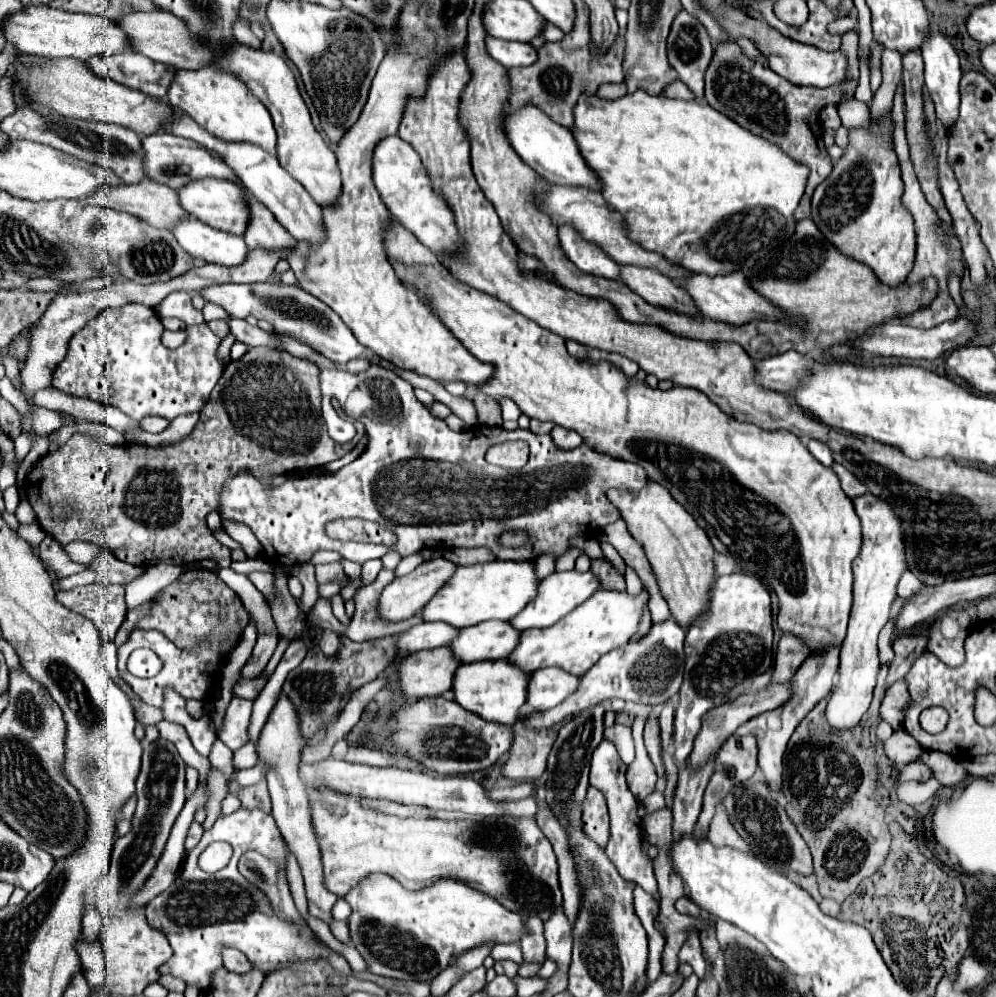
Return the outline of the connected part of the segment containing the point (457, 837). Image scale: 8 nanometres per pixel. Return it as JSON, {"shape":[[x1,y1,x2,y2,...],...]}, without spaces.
{"shape":[[317,791,311,803,311,815,323,855,325,885,337,897,345,897,359,881,363,881,371,873,385,873,389,877,395,877,405,889,411,891,425,889,439,879,457,879,489,893,503,907,519,911,519,915,523,917,539,917,541,921,547,921,563,905,557,879,557,859,551,843,539,831,535,819,491,817,489,831,487,823,483,821,455,823,455,819,445,819,443,823,443,819,399,819,377,811,367,811,357,799,333,791]]}

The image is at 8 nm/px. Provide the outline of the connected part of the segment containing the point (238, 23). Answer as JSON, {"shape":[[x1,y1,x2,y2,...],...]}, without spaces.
{"shape":[[243,17,235,19,233,35,235,35,235,39,239,39,239,43,251,45,251,47,255,47,255,49,259,49,259,47,261,47,261,41,253,35,253,31,251,31,251,27,249,27,249,21,247,21,247,19,243,19]]}

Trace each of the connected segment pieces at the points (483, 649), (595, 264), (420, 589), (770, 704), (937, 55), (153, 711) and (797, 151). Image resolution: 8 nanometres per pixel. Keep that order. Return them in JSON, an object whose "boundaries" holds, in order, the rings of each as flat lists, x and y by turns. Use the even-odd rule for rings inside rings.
{"boundaries":[[[483,621,473,627,461,629,453,639,451,649,463,663,503,659,513,653,521,637,509,621]],[[559,225,559,241,567,257,585,273,599,275,605,279,619,279,621,265,615,263,603,249,581,237,571,225]],[[431,559,431,561,425,561,421,563,413,573,405,575,405,577,399,577,399,579,393,579,381,593,381,599,379,599,379,615,387,621,403,621,403,619,409,619,417,613,423,611,427,599,431,599,441,587,443,583,447,583,451,579,451,575,455,573,457,565,449,559]],[[785,683,785,685,767,685,767,687,763,687,763,689,757,691,757,693,741,695,741,697,729,701,729,703,723,703,723,705,719,705,719,707,715,707,715,709,707,711,707,713,703,715,703,723,701,723,699,735,695,737,693,751,691,751,689,759,687,759,689,765,691,765,691,767,703,767,703,765,709,761,711,753,717,751,717,747,719,747,729,735,733,735,739,725,743,725,745,721,753,719,755,715,761,715,763,711,771,711,771,709,783,705,783,701,787,701,789,697,791,697,791,683]],[[935,27,929,31,929,39,921,49,923,61,925,61,925,87,929,91,931,101,935,103,935,115,937,119,951,129,957,123,959,117,959,79,961,79,961,67,959,67,959,55]],[[115,679,115,683,131,697,131,703,133,703,133,709,135,709,135,717,137,717,137,721,139,721,141,725,153,725,153,723,159,723,159,721,163,719,163,717,161,717,161,709,143,703,143,701,131,691,131,687,129,687,123,679]],[[723,41,715,47,713,59,705,73,705,99,713,109,731,117,735,123,747,127,751,133,761,135,763,139,777,143,787,155,791,155,797,163,803,163,811,169,807,189,805,189,805,203,799,203,795,211,795,219,801,221,809,217,811,211,811,195,819,183,827,179,831,173,833,161,827,155,823,143,819,147,815,131,813,131,813,115,821,111,829,103,839,103,843,99,841,83,835,83,825,89,817,87,797,87,787,79,775,75,763,63,757,63,743,55,741,47,735,41]]]}

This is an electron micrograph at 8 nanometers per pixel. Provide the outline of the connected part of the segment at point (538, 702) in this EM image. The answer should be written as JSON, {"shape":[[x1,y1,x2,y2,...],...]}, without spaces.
{"shape":[[559,667,539,669,533,673,529,683,527,705,533,711,547,711,563,703,563,699,567,699,571,693,575,693,579,683,581,683,581,677,561,671]]}

